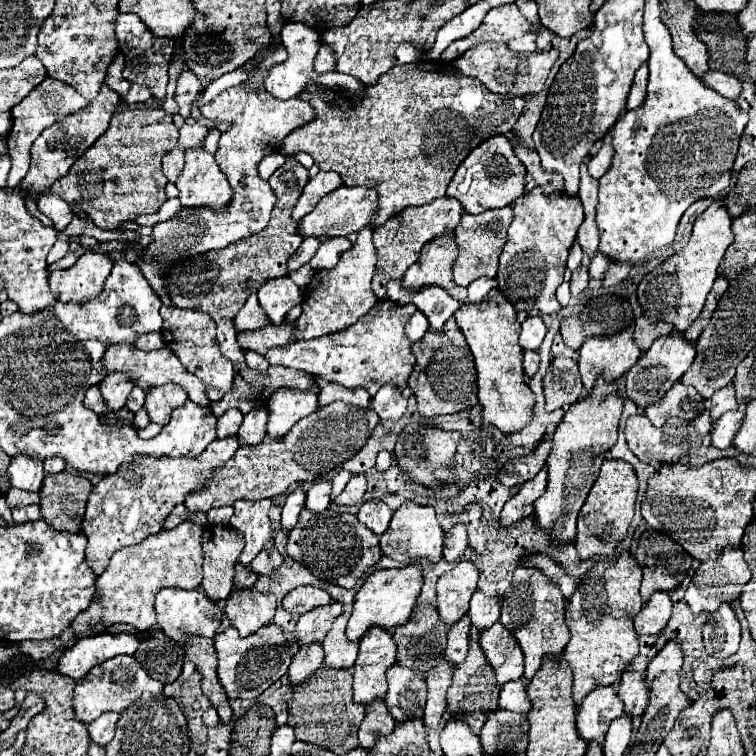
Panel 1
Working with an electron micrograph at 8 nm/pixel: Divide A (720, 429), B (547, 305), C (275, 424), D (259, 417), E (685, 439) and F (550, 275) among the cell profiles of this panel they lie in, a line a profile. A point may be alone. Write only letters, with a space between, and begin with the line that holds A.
A
B F
C
D
E

